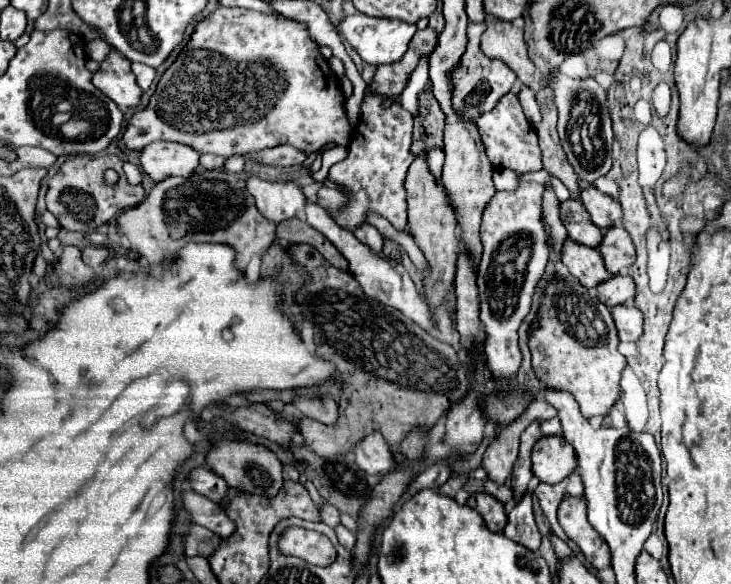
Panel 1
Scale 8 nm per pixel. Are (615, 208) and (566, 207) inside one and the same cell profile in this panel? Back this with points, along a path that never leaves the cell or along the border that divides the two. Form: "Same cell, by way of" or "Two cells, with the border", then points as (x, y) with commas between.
Two cells, with the border (580, 199), (581, 203), (583, 203), (583, 205), (585, 206), (587, 213), (589, 213), (591, 221), (603, 233)

